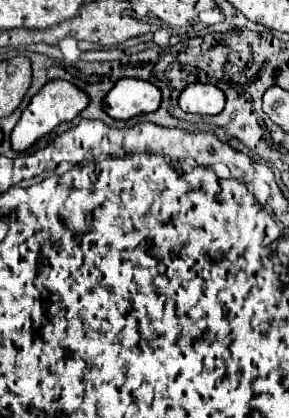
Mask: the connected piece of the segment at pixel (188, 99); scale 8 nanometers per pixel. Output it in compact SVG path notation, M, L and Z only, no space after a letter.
M191 83L179 95L179 107L185 113L219 115L225 107L225 95L219 87L207 83Z

